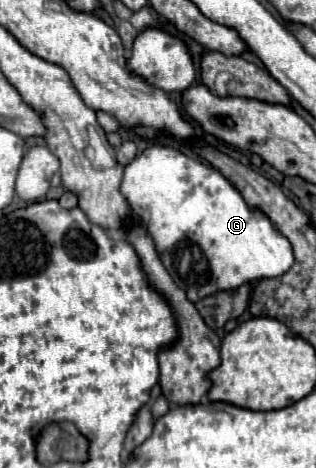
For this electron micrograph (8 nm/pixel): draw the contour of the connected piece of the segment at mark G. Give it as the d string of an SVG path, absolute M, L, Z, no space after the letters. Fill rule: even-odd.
M151 144L125 166L121 194L129 200L133 212L143 220L155 240L163 266L173 282L185 290L191 302L211 296L219 290L235 290L245 282L275 278L285 274L293 264L293 250L289 240L271 224L265 212L251 208L241 192L213 166L185 154L179 148L165 144Z

